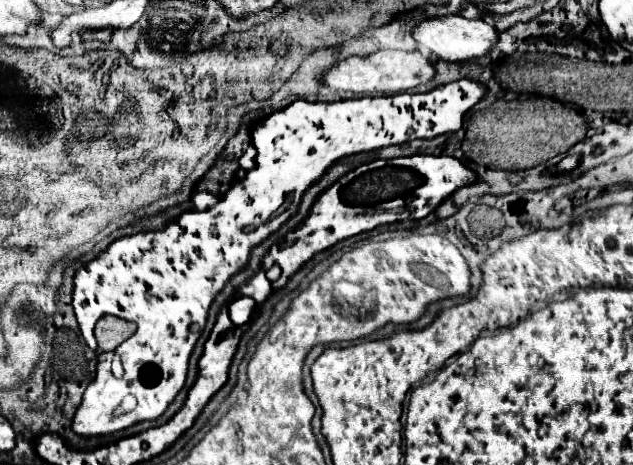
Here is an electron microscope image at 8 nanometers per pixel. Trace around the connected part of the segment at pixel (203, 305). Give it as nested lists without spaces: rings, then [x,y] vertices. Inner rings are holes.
[[[457,80],[445,86],[437,86],[425,94],[395,94],[339,102],[297,100],[287,108],[255,122],[251,126],[251,138],[257,150],[255,168],[247,170],[245,176],[237,178],[215,206],[207,208],[205,212],[181,212],[173,222],[169,222],[161,230],[147,230],[133,236],[121,236],[113,244],[109,244],[109,248],[103,250],[97,258],[93,258],[75,272],[71,304],[79,322],[79,330],[89,348],[97,352],[93,326],[105,314],[123,316],[125,320],[135,322],[137,332],[114,351],[97,352],[97,374],[83,394],[83,402],[73,418],[73,430],[81,436],[101,436],[129,428],[143,420],[159,418],[185,384],[187,362],[201,330],[205,328],[207,310],[215,294],[235,272],[239,272],[247,264],[251,248],[263,242],[271,232],[275,232],[297,212],[301,196],[309,186],[317,182],[335,160],[343,156],[402,144],[415,138],[433,138],[445,132],[457,132],[463,124],[465,112],[473,108],[473,104],[483,98],[483,94],[485,86],[471,80]],[[115,355],[121,356],[121,376],[116,376],[112,370]],[[129,394],[137,398],[135,410],[125,412],[121,416],[113,416],[113,410]]]

